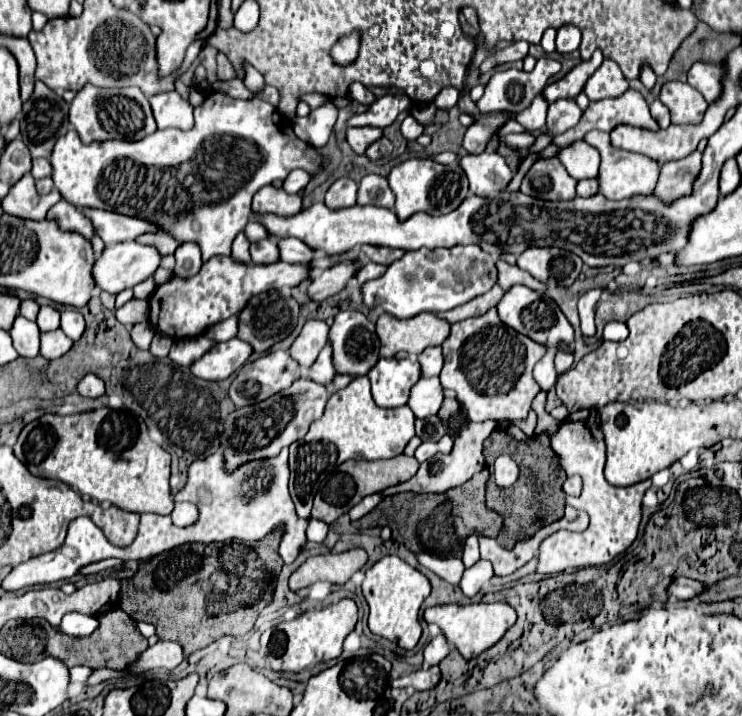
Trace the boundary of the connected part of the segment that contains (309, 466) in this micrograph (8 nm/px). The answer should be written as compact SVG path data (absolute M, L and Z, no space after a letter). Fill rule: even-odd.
M357 377L345 389L333 393L323 415L311 423L307 435L289 447L289 493L297 515L309 519L321 473L337 469L347 459L389 459L403 453L415 435L413 421L415 415L407 405L395 409L377 407L371 397L369 377Z

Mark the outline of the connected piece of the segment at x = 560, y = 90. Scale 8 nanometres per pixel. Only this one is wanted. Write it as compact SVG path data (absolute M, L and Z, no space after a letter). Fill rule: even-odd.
M595 51L589 61L581 61L563 79L559 79L555 83L549 83L543 89L545 99L549 103L553 103L557 99L575 99L583 91L587 79L599 69L601 63L603 63L603 55L601 55L601 51Z

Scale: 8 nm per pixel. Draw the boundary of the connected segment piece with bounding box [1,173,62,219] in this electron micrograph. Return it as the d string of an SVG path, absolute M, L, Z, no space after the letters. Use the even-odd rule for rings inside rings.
M27 173L9 187L9 193L1 199L1 207L5 213L21 219L45 219L47 209L61 198L57 189L53 189L49 195L39 195L35 191L35 179Z

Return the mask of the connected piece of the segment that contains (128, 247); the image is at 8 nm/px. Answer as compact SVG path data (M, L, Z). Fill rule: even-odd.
M123 241L105 247L93 267L95 283L109 293L119 293L127 287L149 279L161 263L161 255L153 245Z

